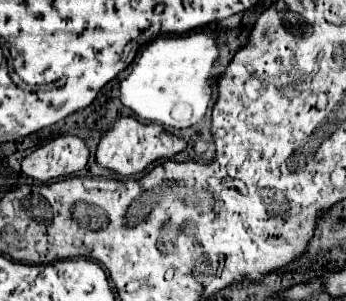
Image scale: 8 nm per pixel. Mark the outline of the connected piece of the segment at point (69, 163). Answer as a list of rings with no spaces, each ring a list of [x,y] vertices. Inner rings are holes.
[[[64,135],[52,139],[50,143],[24,157],[22,171],[32,179],[48,183],[52,179],[60,179],[84,169],[88,157],[90,151],[80,137]]]

